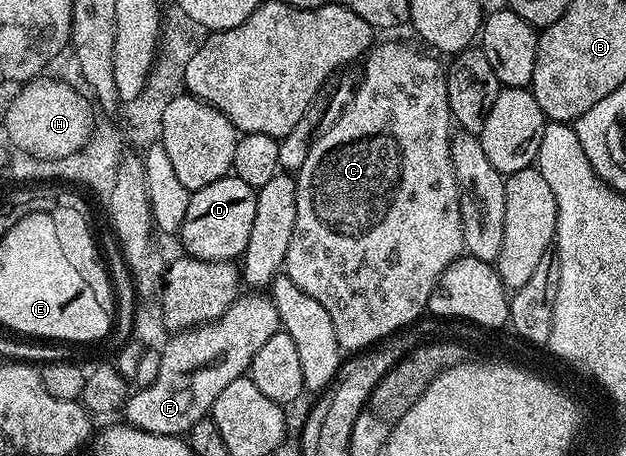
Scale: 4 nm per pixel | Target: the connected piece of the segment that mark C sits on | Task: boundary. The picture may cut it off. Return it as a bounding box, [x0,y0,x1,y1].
[284,41,464,352]

